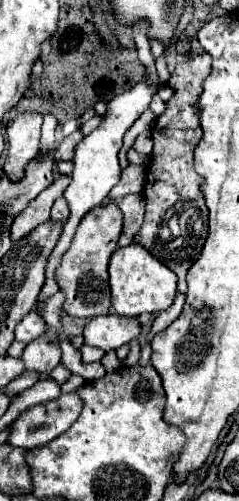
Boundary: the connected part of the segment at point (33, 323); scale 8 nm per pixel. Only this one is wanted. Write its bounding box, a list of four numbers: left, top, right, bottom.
[16,311,48,345]

